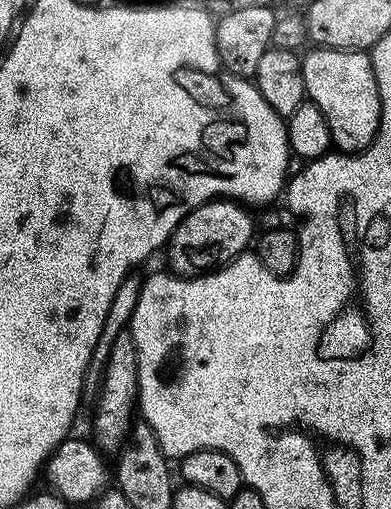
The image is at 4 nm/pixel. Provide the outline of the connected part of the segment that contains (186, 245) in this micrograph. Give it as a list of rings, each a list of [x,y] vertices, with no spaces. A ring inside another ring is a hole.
[[[212,199],[193,209],[177,225],[167,240],[165,254],[170,274],[194,277],[205,275],[216,267],[223,267],[244,254],[257,235],[255,219],[244,204],[233,199]]]

